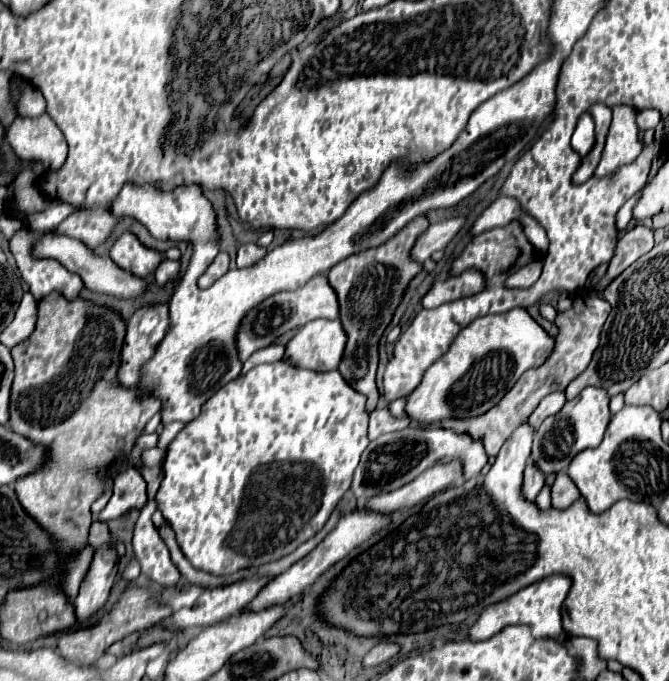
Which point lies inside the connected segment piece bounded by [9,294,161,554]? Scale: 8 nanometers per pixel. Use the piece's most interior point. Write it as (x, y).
(75, 346)

